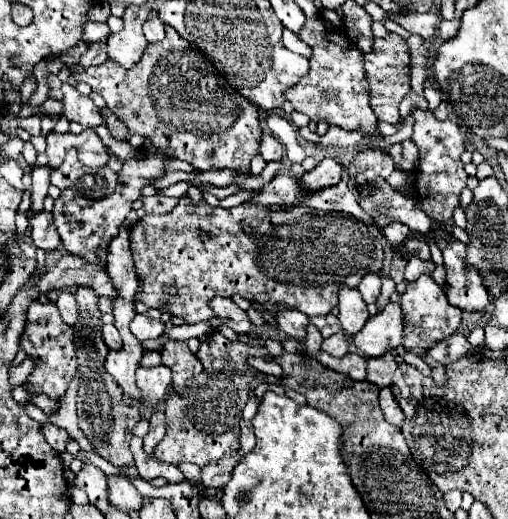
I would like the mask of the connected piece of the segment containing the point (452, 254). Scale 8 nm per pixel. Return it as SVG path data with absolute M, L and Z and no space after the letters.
M438 231L440 237L448 237L452 245L442 251L446 267L446 297L452 305L462 311L482 311L490 303L490 295L482 285L482 277L476 267L466 263L466 245L452 239L444 231Z

